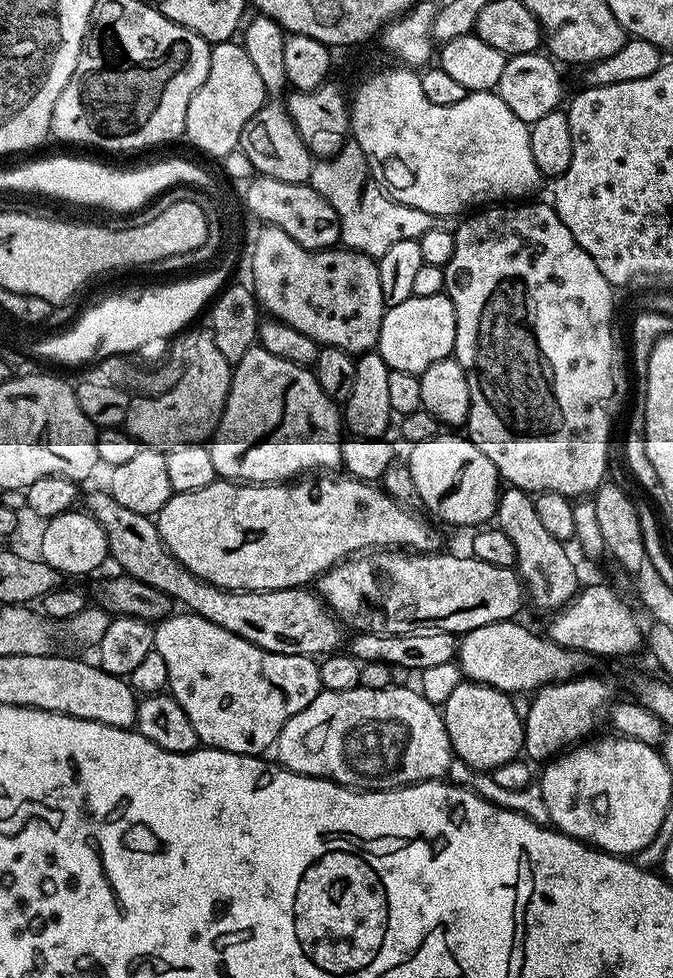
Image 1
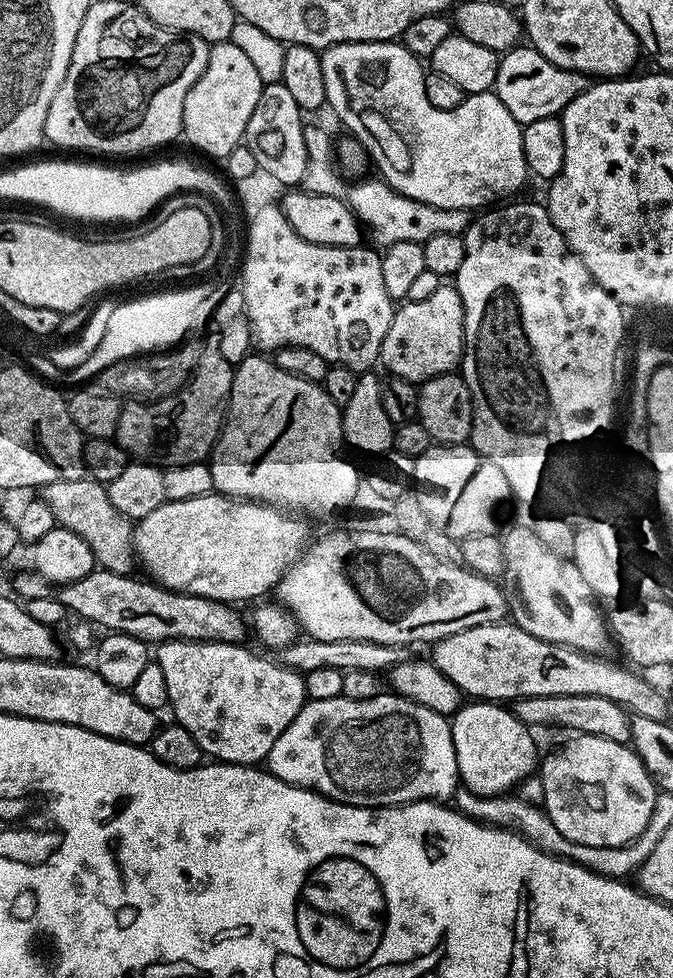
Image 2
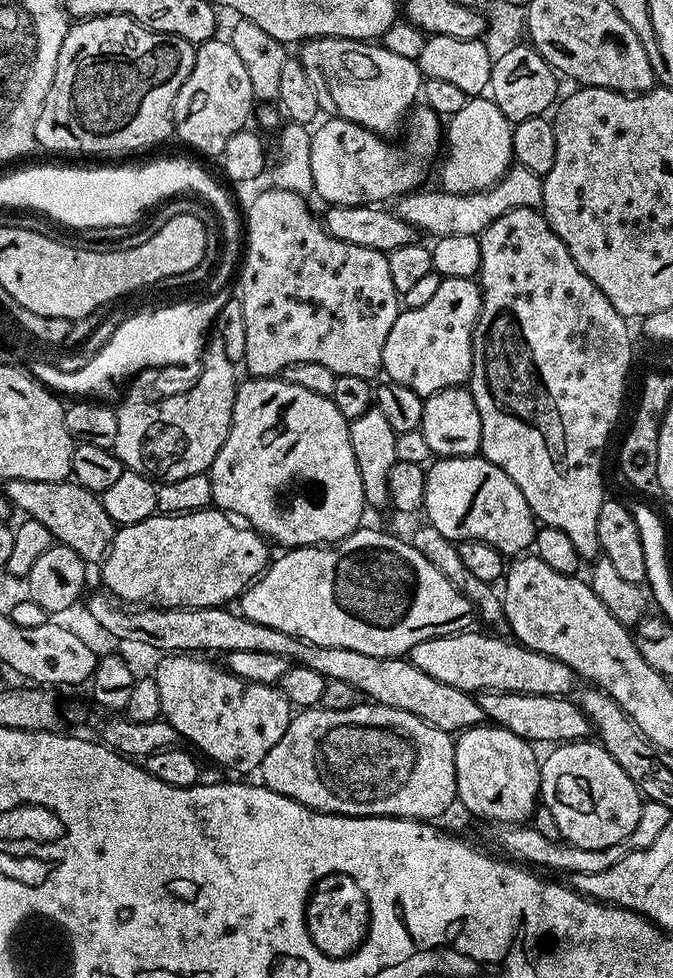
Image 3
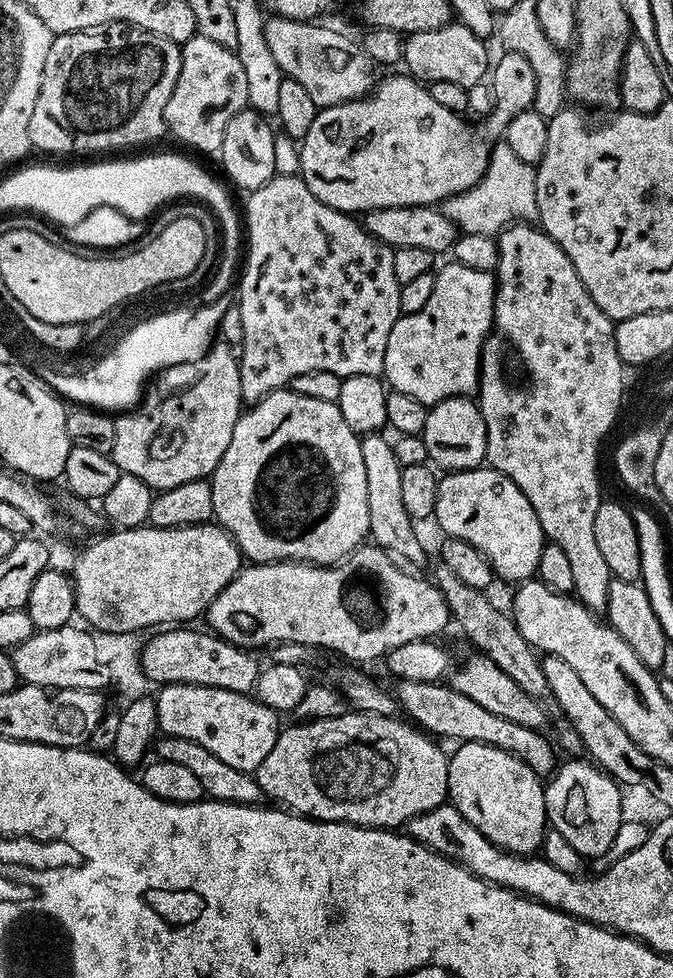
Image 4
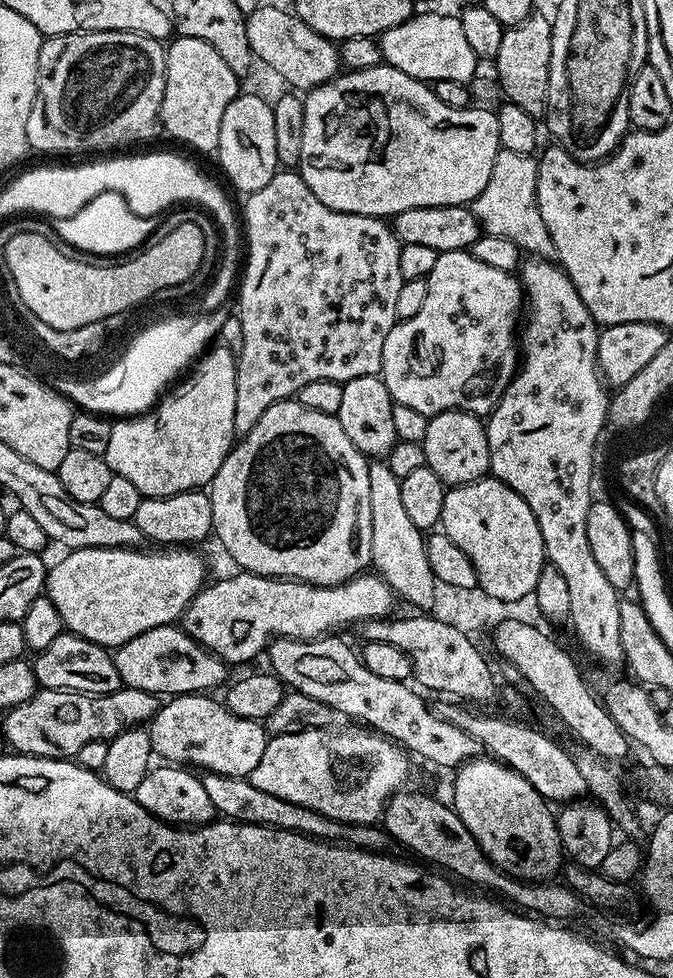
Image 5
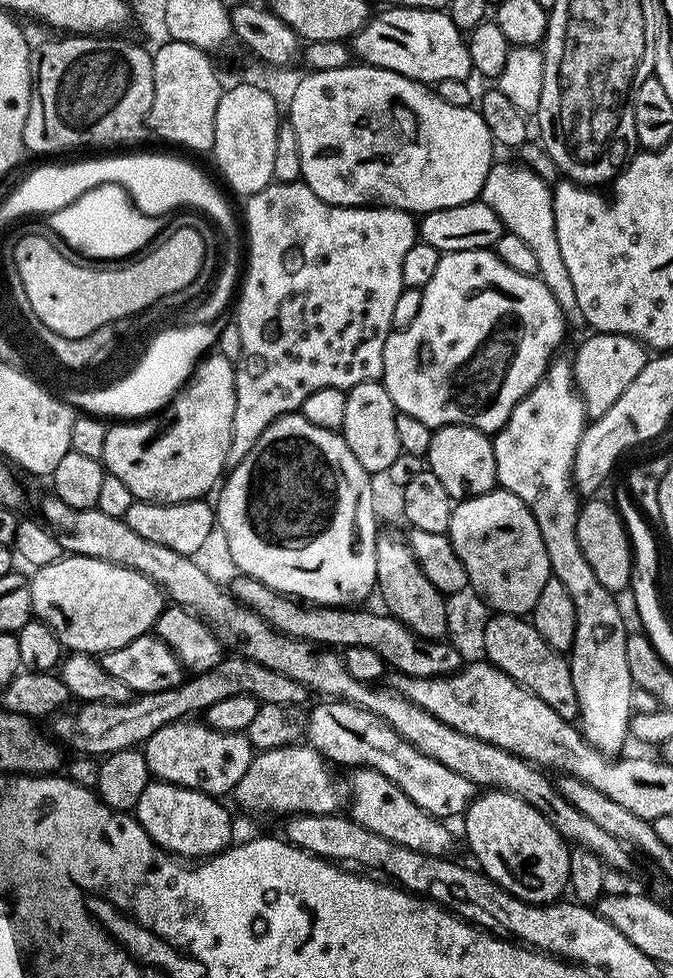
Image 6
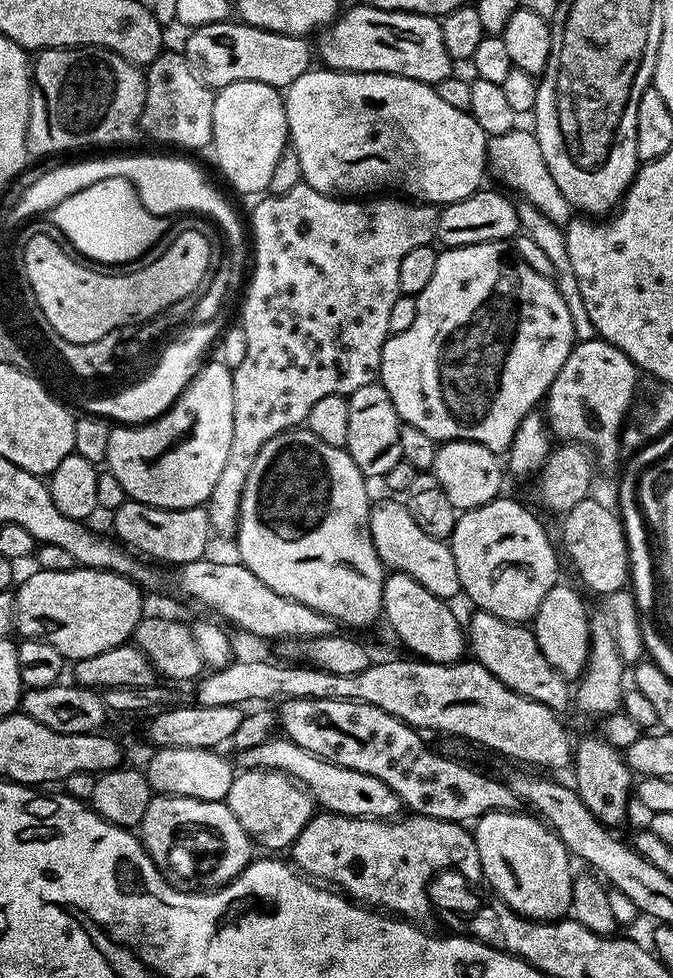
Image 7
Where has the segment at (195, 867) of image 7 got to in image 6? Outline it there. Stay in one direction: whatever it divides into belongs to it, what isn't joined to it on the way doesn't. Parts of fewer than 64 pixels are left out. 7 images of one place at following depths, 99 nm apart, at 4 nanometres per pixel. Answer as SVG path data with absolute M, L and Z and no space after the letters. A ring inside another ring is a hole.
M150 782L134 809L136 821L150 834L159 848L177 858L207 858L224 851L233 843L232 816L221 801L198 790L177 784Z

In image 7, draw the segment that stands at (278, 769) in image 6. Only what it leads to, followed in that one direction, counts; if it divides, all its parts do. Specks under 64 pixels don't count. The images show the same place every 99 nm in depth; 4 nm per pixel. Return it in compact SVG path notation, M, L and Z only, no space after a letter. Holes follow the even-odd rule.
M261 768L237 771L232 777L226 803L253 845L260 847L261 844L264 848L291 849L314 815L312 797L296 781L282 772L267 772Z

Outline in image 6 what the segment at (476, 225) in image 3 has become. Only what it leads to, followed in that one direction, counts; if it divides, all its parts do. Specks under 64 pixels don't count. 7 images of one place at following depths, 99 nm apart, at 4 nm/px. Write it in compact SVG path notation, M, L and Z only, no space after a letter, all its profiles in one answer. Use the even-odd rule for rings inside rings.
M508 160L502 161L501 164L500 161L493 163L490 174L486 174L486 182L482 186L479 199L483 200L486 206L490 206L494 214L498 214L507 231L518 234L518 238L522 238L522 242L530 246L538 261L539 278L546 286L546 290L554 294L554 302L558 302L565 321L569 325L583 325L584 315L582 310L578 310L578 298L574 294L570 274L566 271L562 249L558 247L558 233L554 231L552 188L533 168L529 168L523 162L515 163L511 164Z

